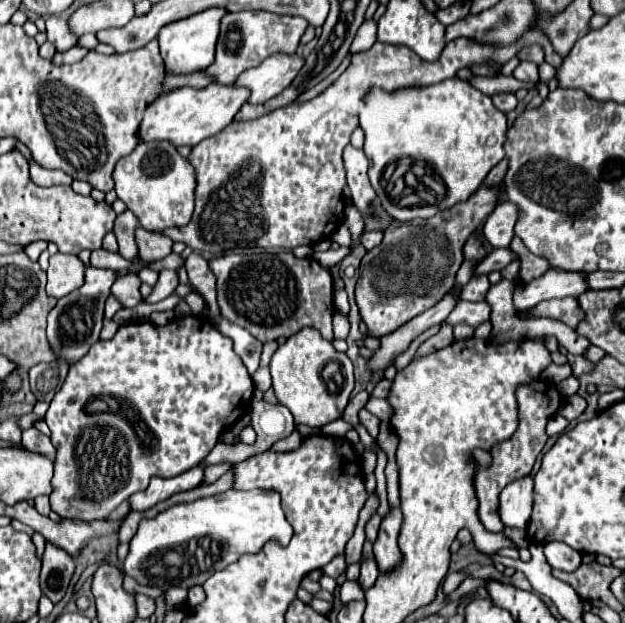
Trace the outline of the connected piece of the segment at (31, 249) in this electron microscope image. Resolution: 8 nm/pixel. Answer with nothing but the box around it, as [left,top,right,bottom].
[24,241,48,262]

